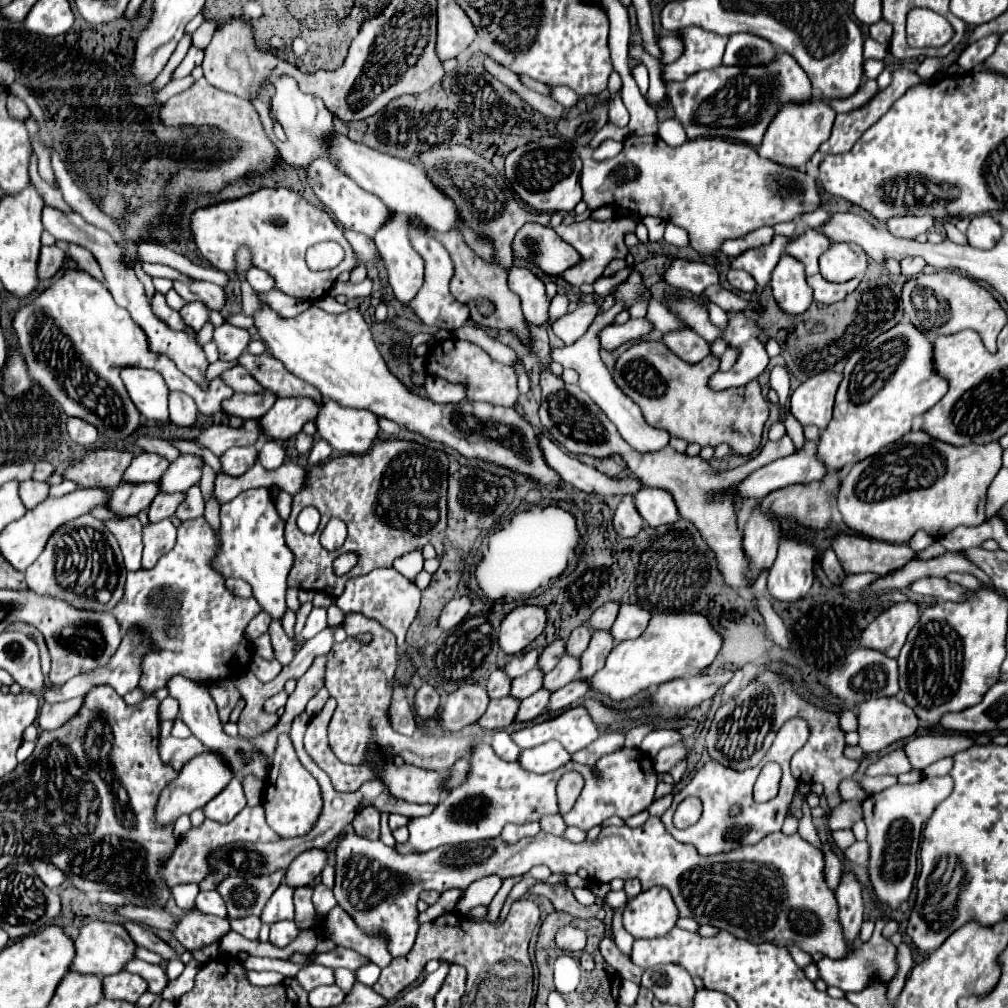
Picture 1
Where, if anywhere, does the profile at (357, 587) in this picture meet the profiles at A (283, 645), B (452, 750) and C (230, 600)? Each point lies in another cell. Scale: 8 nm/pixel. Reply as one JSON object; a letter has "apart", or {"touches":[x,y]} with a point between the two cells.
{"A":"apart","B":{"touches":[379,623]},"C":"apart"}

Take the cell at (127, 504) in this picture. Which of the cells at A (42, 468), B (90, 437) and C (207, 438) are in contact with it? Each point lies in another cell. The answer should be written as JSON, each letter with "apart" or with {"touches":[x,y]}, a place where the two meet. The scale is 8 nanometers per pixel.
{"A":"apart","B":"apart","C":"apart"}

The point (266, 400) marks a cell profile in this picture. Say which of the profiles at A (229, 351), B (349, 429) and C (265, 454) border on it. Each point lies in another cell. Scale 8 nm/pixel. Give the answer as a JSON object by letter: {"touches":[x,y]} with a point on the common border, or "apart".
{"A":"apart","B":"apart","C":"apart"}

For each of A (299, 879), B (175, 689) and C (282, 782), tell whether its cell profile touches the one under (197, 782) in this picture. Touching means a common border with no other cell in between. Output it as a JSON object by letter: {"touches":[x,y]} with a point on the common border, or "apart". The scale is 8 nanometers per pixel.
{"A":"apart","B":{"touches":[222,760]},"C":"apart"}

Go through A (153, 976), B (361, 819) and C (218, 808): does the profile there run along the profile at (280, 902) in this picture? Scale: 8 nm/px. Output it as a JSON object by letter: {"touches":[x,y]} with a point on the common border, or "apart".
{"A":"apart","B":"apart","C":"apart"}

